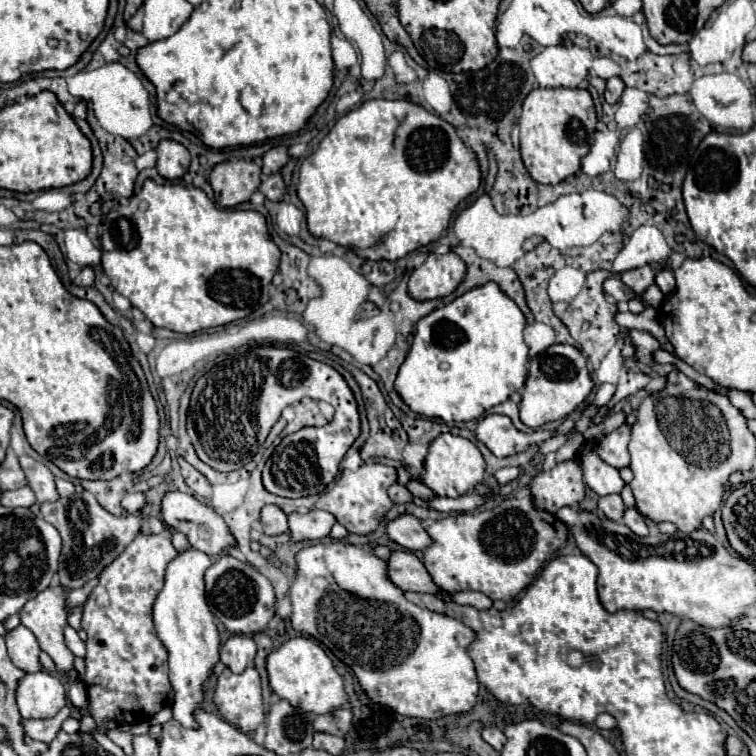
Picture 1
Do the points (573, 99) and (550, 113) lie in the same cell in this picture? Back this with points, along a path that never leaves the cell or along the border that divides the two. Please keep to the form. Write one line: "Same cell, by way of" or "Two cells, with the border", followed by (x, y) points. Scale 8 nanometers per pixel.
Same cell, by way of (560, 107)

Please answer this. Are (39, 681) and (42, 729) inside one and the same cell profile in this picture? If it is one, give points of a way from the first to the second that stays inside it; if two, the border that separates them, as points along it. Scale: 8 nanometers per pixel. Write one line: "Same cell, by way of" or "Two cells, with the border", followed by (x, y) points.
Two cells, with the border (46, 719), (55, 716)

